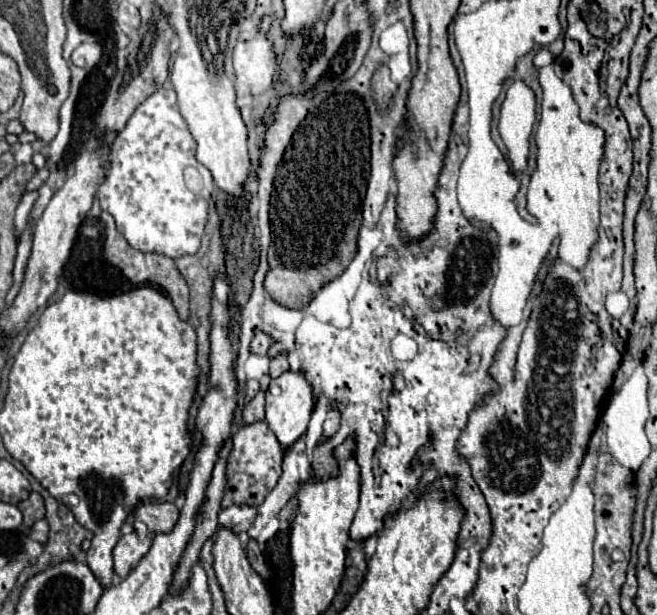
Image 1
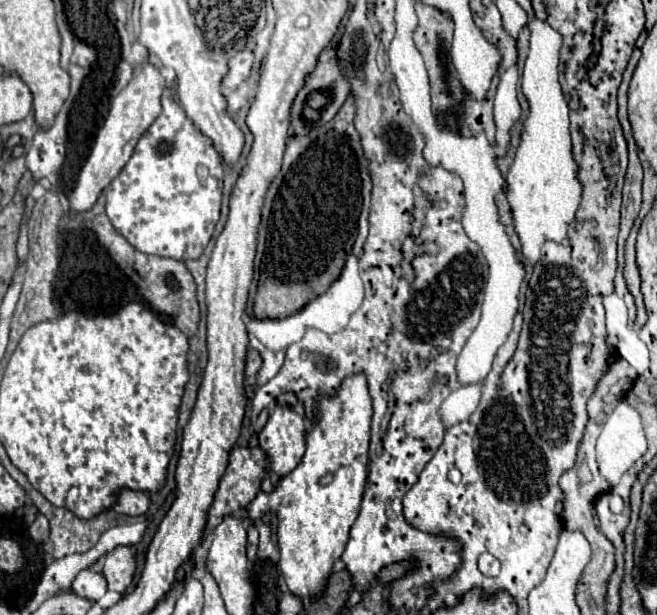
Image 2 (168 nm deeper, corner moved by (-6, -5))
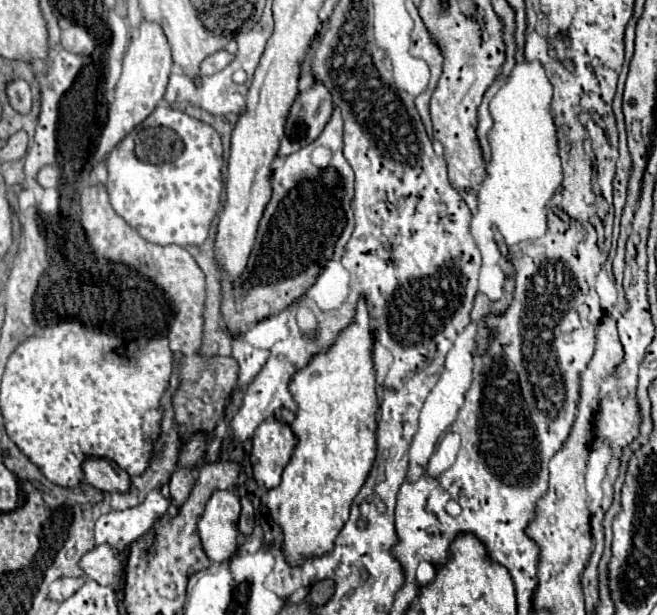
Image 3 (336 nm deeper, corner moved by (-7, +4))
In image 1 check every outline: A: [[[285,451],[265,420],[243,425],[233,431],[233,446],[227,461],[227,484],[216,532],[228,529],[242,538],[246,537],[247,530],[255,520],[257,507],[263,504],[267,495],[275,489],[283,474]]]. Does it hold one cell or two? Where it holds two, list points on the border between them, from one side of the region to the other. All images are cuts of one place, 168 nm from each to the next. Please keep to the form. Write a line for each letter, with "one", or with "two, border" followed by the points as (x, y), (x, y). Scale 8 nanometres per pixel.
A: two, border (256, 508), (247, 504), (231, 504), (222, 509)

